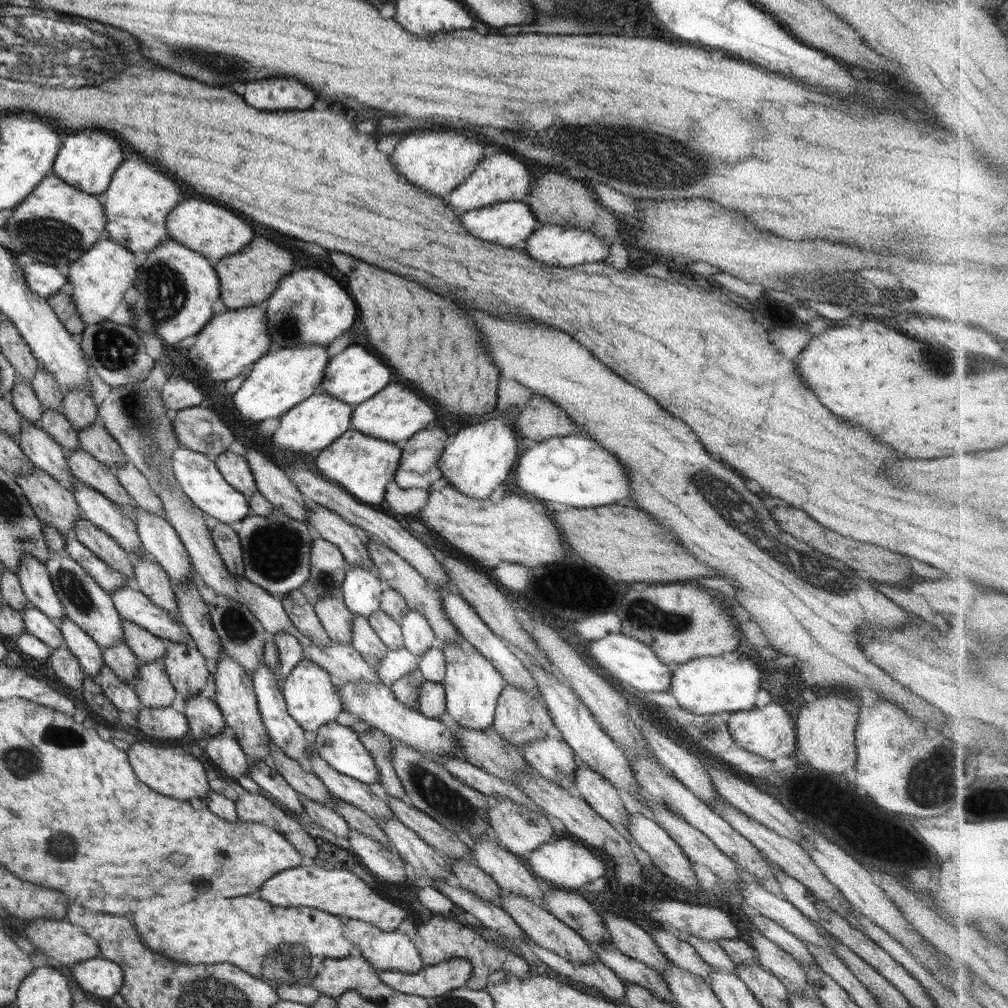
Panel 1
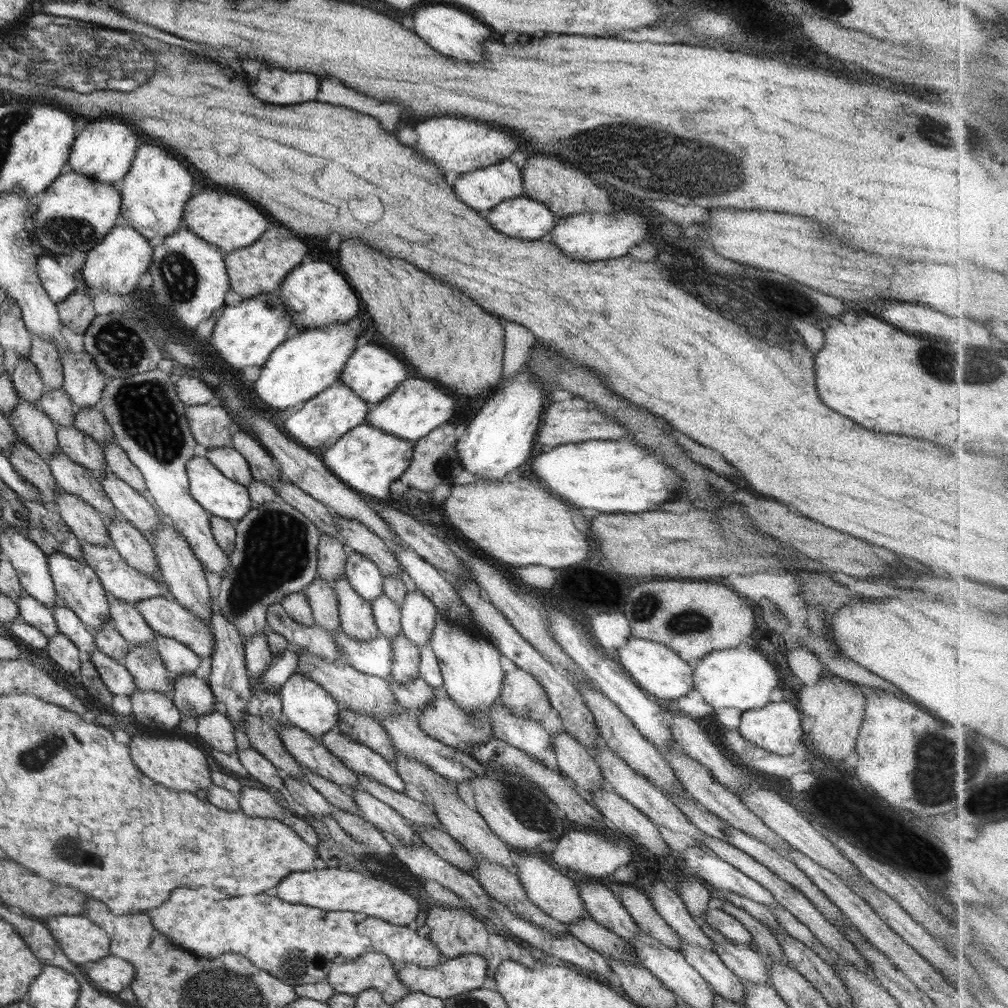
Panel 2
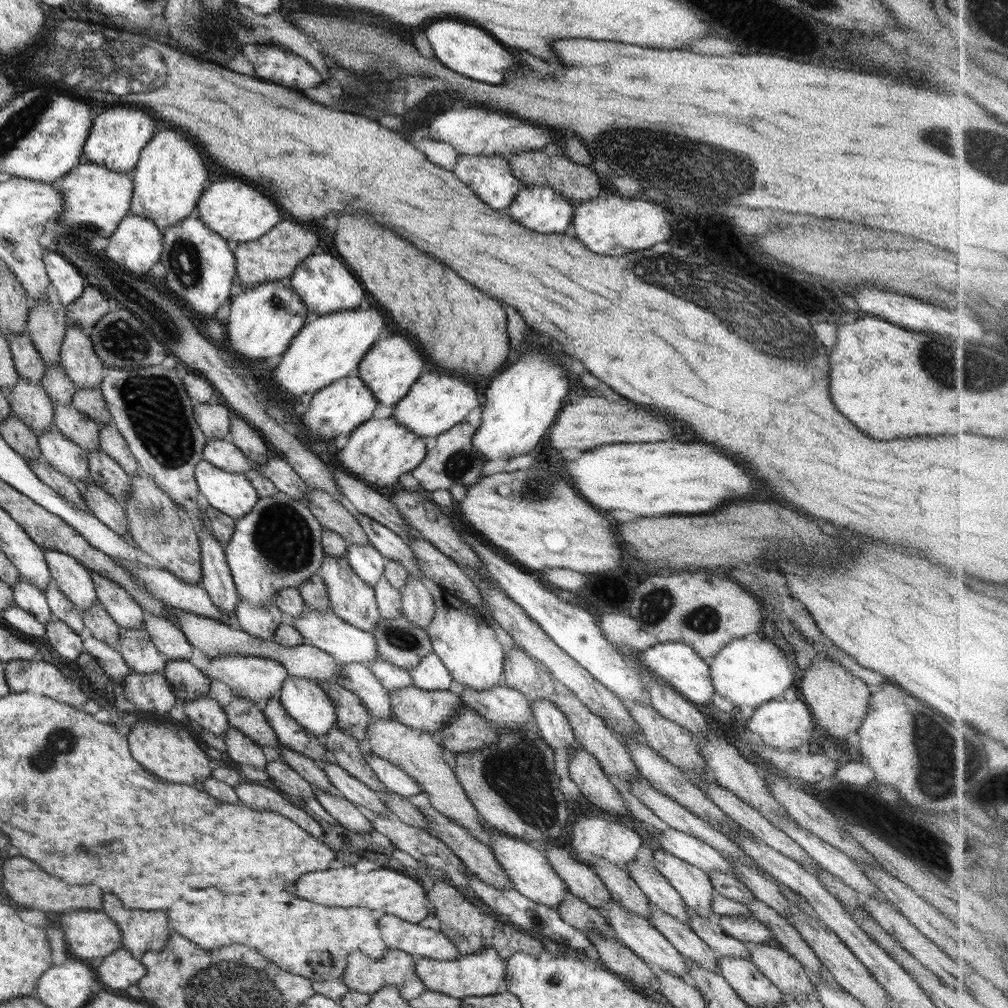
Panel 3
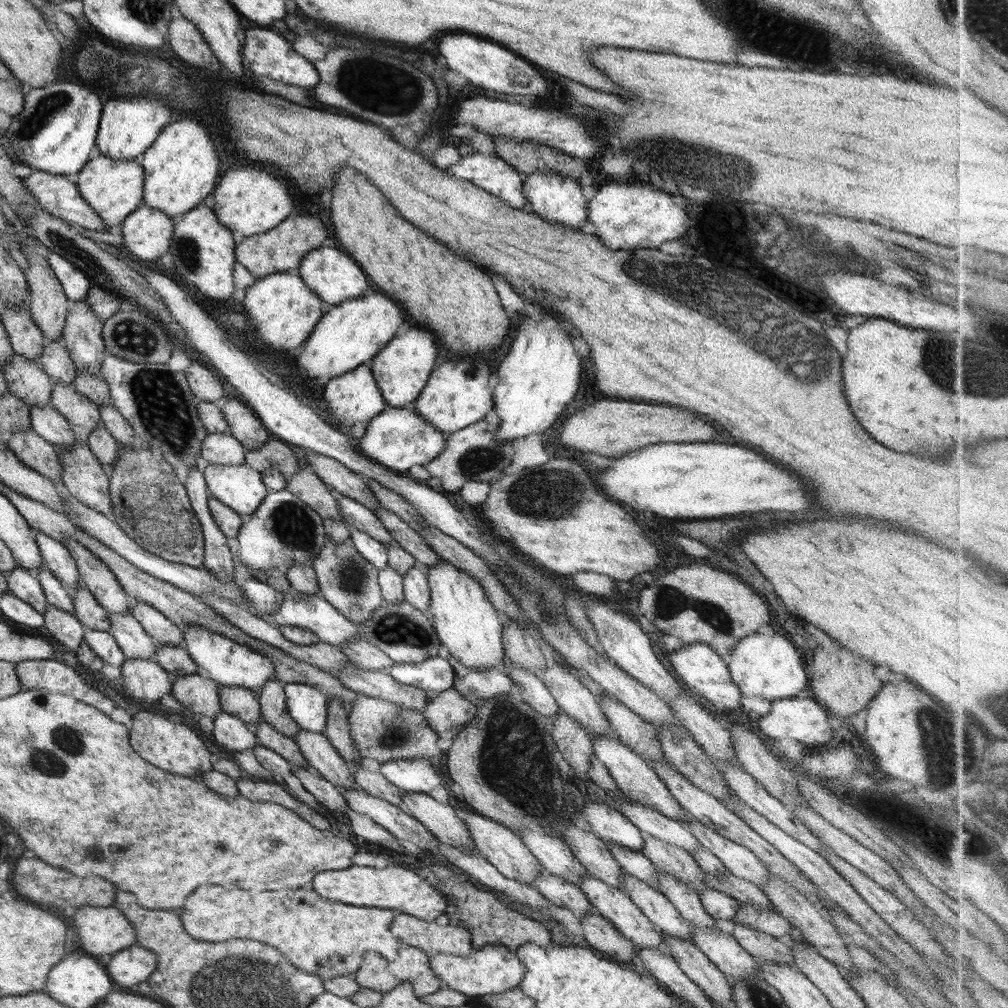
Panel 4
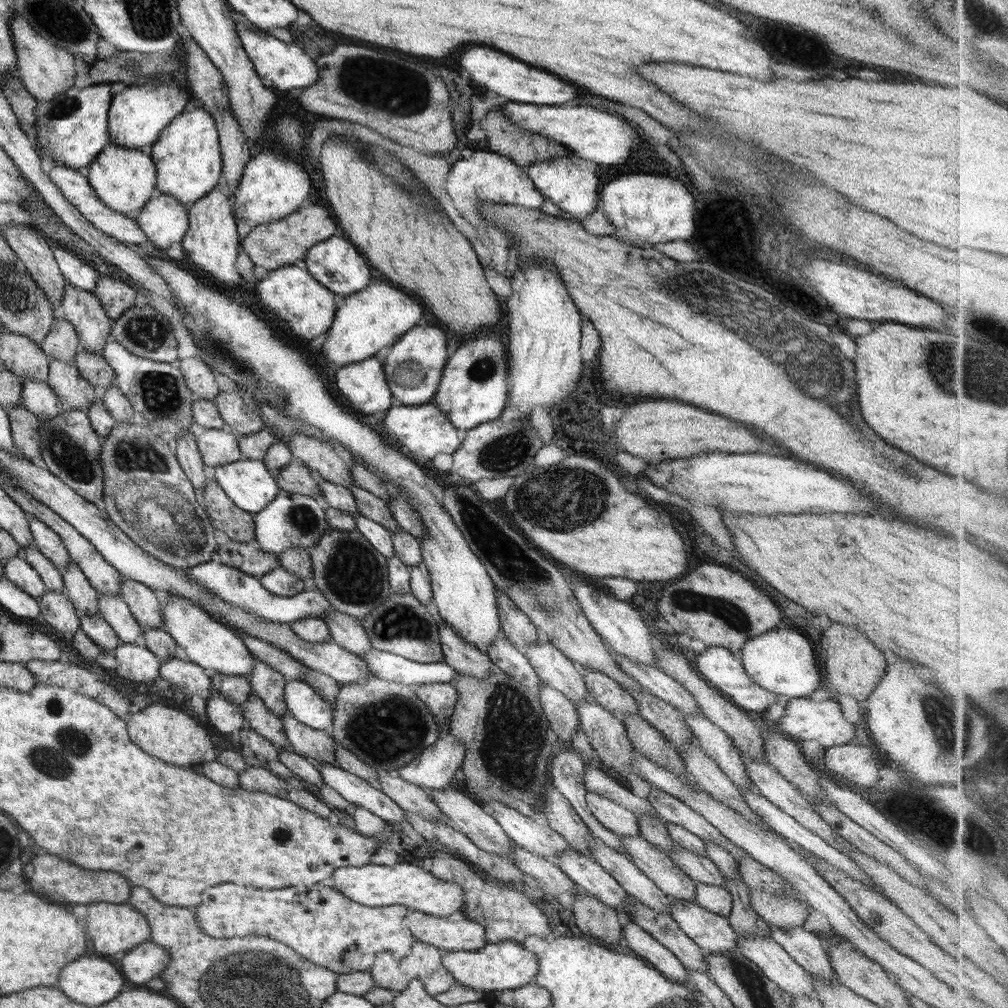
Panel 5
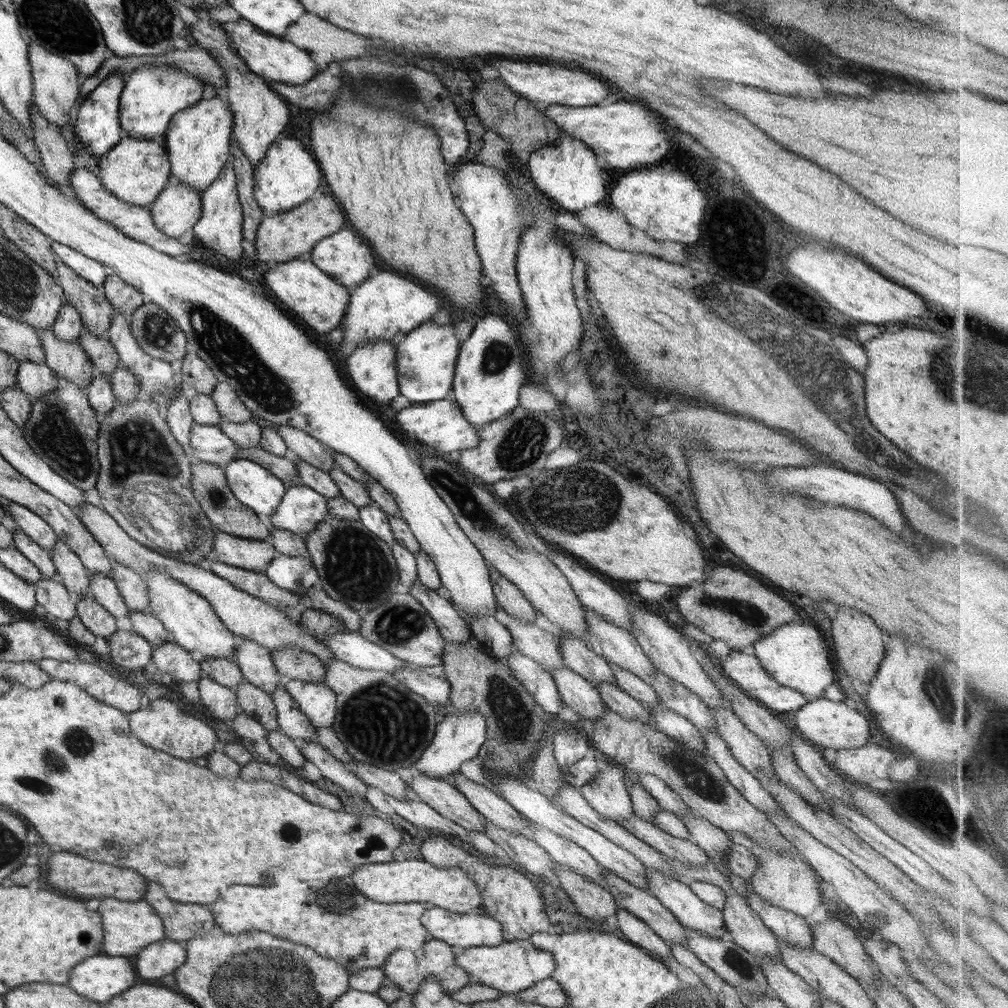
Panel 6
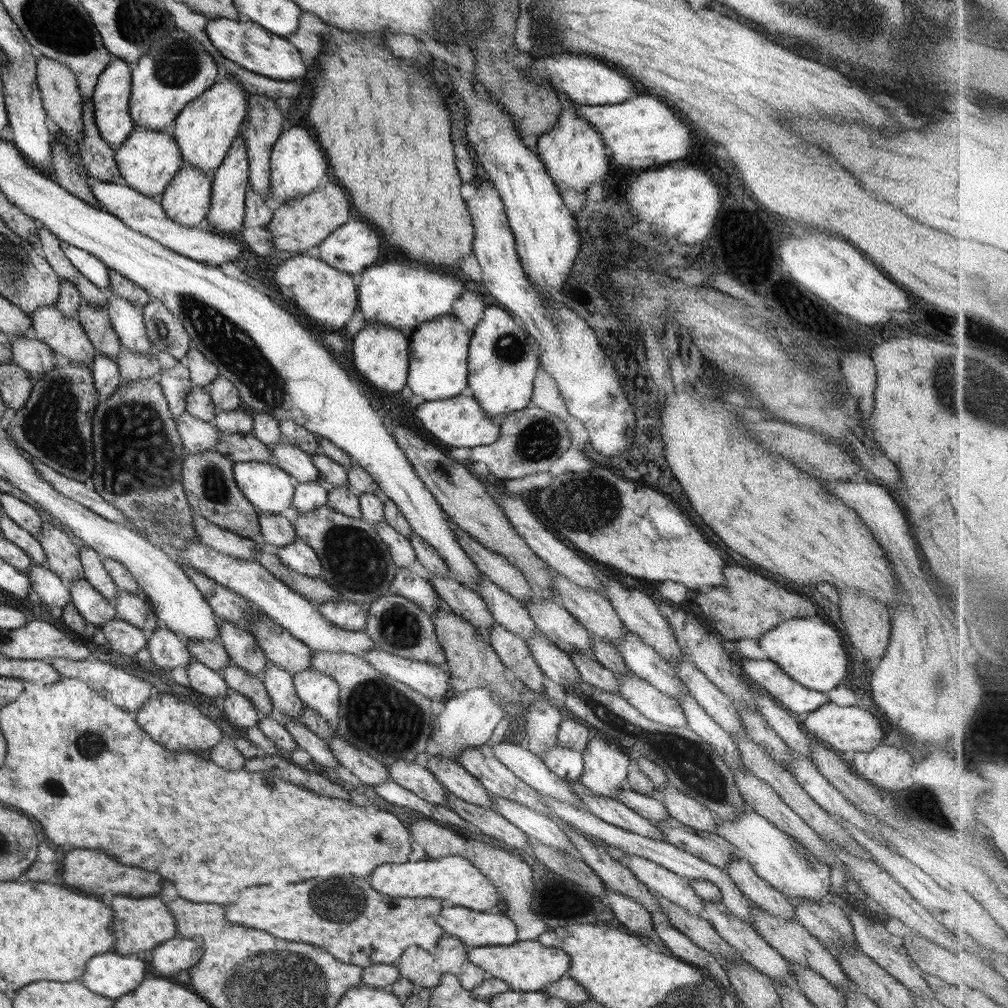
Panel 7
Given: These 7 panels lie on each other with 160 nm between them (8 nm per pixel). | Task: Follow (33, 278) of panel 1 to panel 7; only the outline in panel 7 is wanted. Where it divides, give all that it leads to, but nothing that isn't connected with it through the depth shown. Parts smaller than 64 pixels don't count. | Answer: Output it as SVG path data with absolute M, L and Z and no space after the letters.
M61 242L60 247L68 260L83 274L92 284L99 286L102 290L110 287L110 269L102 260L85 252L83 249L76 248L66 242Z

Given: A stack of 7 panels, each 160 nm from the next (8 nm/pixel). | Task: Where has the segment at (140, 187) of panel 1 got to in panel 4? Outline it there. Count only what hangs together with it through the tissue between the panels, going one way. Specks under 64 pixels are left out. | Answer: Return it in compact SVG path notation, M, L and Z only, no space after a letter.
M196 118L173 119L166 125L140 163L144 169L143 204L170 218L196 208L211 194L218 180L218 153L210 135Z

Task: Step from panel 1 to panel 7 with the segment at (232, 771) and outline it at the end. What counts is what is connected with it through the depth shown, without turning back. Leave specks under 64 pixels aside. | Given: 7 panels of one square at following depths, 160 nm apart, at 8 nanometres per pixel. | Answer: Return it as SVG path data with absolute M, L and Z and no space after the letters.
M162 624L147 636L146 649L151 654L152 662L162 667L164 675L176 666L188 666L193 660L188 647Z

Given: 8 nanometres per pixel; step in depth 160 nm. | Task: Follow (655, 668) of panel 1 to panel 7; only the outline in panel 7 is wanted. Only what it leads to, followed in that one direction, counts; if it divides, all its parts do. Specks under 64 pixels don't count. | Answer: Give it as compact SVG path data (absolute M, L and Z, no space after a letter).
M743 658L736 664L736 669L745 680L763 688L782 707L796 716L804 712L814 712L823 704L831 702L825 693L808 690L792 680L772 660Z

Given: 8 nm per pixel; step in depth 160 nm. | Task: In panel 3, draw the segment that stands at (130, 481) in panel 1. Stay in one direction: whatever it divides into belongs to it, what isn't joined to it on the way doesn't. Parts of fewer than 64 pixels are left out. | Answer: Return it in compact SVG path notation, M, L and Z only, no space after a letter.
M113 422L106 424L99 432L99 446L112 461L116 461L126 471L128 477L140 475L140 463L134 459L126 440Z

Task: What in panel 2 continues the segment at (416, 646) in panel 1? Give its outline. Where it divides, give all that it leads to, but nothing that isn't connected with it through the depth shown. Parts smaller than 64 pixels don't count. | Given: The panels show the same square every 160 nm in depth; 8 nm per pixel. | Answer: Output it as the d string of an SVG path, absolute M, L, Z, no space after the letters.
M410 591L401 605L401 632L410 642L423 647L428 644L437 617L435 604L420 591Z

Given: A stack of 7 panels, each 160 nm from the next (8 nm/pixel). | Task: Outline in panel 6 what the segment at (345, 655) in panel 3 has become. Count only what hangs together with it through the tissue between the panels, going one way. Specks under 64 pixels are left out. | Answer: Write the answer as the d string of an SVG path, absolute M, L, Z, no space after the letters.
M214 561L210 564L210 571L216 576L228 581L229 584L243 590L263 602L274 605L276 608L296 608L300 604L300 598L288 590L283 590L272 584L263 573L257 573L248 569L235 567L222 561Z

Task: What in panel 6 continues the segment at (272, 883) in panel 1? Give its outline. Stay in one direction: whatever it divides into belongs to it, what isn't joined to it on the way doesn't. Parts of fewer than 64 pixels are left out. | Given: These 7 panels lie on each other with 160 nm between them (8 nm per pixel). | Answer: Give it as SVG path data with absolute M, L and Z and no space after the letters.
M424 859L365 864L347 878L357 892L382 904L428 902L458 914L468 914L481 906L481 894L476 883L461 868L436 868Z

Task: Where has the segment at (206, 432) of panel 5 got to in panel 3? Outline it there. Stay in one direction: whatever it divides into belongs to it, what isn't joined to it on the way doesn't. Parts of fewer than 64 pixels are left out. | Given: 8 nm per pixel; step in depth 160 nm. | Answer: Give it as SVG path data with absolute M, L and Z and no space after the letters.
M208 439L203 460L232 474L246 474L253 469L252 462L229 439Z

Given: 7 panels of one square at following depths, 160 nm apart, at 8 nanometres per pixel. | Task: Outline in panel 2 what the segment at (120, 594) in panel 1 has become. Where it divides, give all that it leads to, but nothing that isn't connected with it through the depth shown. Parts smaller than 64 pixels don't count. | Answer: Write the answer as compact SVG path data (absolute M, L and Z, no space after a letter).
M164 597L147 598L133 605L157 635L185 644L199 657L211 657L214 637L209 621L196 618L180 603Z

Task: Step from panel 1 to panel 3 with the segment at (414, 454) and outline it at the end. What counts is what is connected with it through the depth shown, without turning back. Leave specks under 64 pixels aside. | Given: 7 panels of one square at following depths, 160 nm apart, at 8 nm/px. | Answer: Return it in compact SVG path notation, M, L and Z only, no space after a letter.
M465 420L452 425L446 432L436 436L436 446L428 450L421 464L412 470L412 477L418 480L418 484L424 491L450 490L452 484L462 484L466 487L476 484L478 480L486 478L481 474L483 468L488 464L488 459L480 456L478 451L472 447L472 436L477 428L472 427Z

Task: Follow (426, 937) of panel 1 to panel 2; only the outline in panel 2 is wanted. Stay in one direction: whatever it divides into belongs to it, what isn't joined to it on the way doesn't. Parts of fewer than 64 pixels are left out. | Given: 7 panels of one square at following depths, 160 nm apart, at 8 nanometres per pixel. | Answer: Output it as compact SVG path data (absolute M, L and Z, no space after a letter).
M432 906L425 915L422 916L420 923L430 927L430 933L427 935L432 943L436 944L438 951L446 960L456 959L464 955L480 955L486 959L487 977L482 988L495 990L496 969L506 960L523 964L526 968L536 968L539 962L534 959L530 951L520 946L515 939L508 938L506 935L500 935L490 926L490 924L476 913L462 910L461 908L442 908L441 906Z

